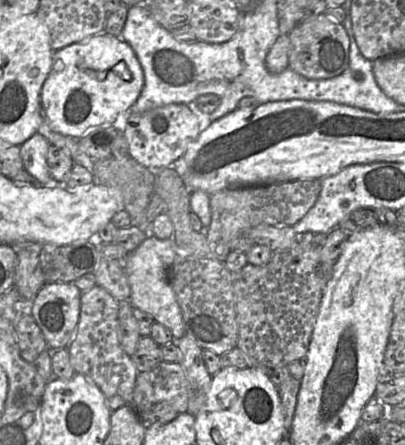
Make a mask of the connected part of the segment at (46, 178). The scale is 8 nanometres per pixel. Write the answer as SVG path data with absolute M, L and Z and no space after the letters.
M39 132L33 134L20 145L20 155L26 172L35 177L44 187L57 187L65 183L57 183L50 175L47 164L49 141Z

